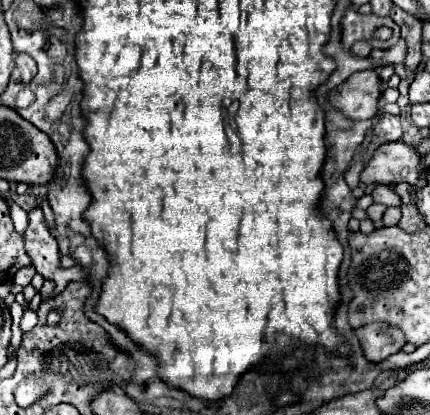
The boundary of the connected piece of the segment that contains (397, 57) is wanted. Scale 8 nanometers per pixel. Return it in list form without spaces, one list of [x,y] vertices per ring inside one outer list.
[[[400,39],[392,49],[388,50],[373,50],[367,57],[371,63],[392,63],[392,65],[402,65],[404,59],[406,59],[406,53],[408,53],[408,47],[406,47],[406,41]]]

